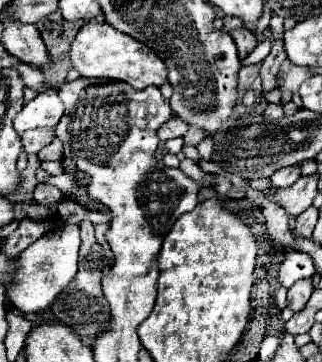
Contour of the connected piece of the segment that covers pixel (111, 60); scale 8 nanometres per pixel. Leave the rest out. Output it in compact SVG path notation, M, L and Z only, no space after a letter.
M97 21L85 23L77 33L69 55L73 61L73 69L77 69L83 77L125 81L133 89L139 89L139 91L147 89L149 85L163 87L167 83L165 63L151 49L147 49L147 45L139 43L137 39L125 33L119 33L109 23L97 23Z

